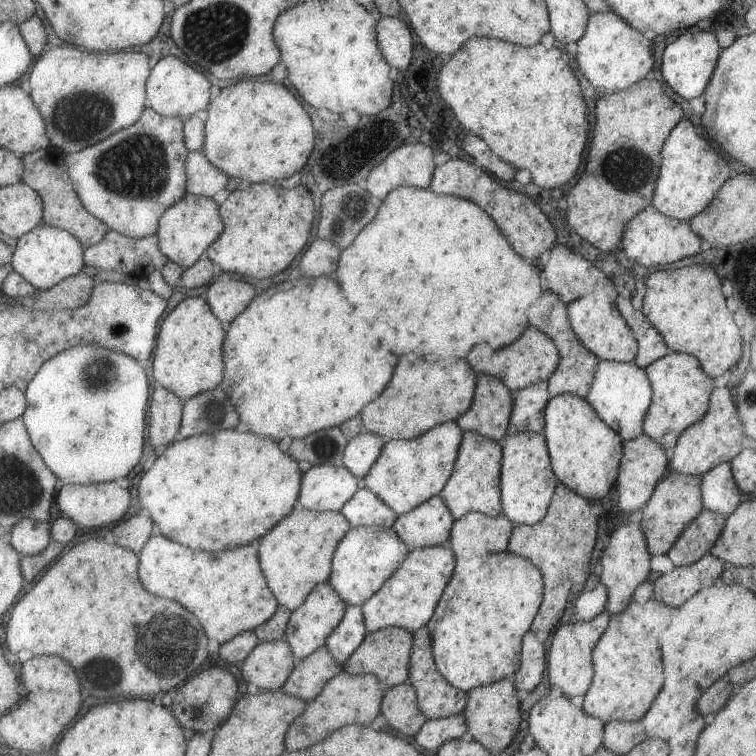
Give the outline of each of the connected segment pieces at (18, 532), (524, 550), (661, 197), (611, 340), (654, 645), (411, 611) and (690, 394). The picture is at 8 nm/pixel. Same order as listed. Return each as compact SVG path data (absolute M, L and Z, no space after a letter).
M25 518L13 527L10 543L22 556L43 552L51 542L52 525L48 522Z
M559 482L541 520L532 525L514 525L512 528L507 550L527 558L542 576L542 601L530 624L530 630L534 633L553 630L565 608L571 586L587 580L595 534L597 518L591 513L588 500Z
M683 117L677 121L661 145L659 170L650 204L663 216L687 221L709 204L717 189L731 175L723 158L695 132L691 122Z
M554 244L550 248L550 257L539 274L543 286L553 291L566 304L569 324L579 339L579 342L592 352L599 360L615 361L618 363L633 363L637 352L637 343L631 329L618 311L615 299L618 297L611 279L588 260L570 251L566 246Z
M655 599L642 605L631 600L623 612L608 617L608 627L601 633L592 650L594 673L581 706L587 716L598 718L604 724L611 721L635 722L649 710L664 681L659 642L661 632L665 632L669 624L673 624L673 607Z
M447 545L417 547L379 592L362 604L369 632L399 627L416 633L436 615L441 595L455 570L456 557Z
M667 353L644 368L651 385L652 397L643 417L642 432L666 452L671 452L677 437L707 412L714 380L707 376L699 361L687 353Z

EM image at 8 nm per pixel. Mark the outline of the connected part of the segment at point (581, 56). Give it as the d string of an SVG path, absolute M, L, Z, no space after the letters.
M611 9L589 13L583 34L575 41L581 74L601 92L612 93L629 88L644 78L653 64L653 47L643 35L621 20Z

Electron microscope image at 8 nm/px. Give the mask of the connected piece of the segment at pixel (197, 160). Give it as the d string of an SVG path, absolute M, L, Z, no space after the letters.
M190 151L188 162L188 194L221 198L231 180L228 174L218 169L204 151Z

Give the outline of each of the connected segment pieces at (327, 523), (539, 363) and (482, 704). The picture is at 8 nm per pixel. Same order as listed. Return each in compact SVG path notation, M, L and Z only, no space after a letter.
M298 503L289 516L259 539L261 568L280 604L294 611L319 583L332 578L332 562L338 544L352 527L341 511L317 512Z
M528 325L521 336L511 344L500 349L492 349L488 344L479 344L477 348L473 348L473 352L469 352L465 360L469 360L476 373L497 377L513 394L527 385L546 381L557 368L559 355L557 347L544 332Z
M502 678L488 685L472 688L467 692L467 704L461 712L472 739L484 745L490 753L497 755L511 740L519 726L519 700L512 678Z

